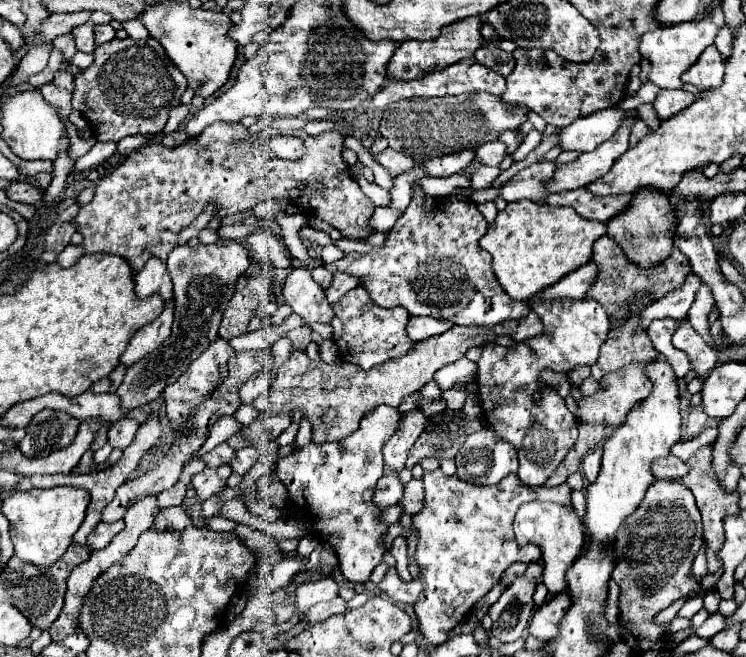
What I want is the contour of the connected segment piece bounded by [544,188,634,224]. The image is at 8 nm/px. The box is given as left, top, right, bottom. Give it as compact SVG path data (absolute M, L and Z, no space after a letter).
M580 188L580 190L572 190L572 192L560 192L560 194L546 196L544 202L552 204L552 206L572 206L580 216L606 224L618 212L624 212L632 198L634 198L634 194L598 198L598 196L592 196L588 190Z

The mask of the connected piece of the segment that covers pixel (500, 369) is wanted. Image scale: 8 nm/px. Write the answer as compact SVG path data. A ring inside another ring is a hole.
M532 300L532 310L542 318L544 332L532 340L524 340L514 346L486 344L478 362L478 396L482 400L482 424L496 432L498 438L510 442L518 450L518 478L528 486L540 486L552 476L560 460L568 454L578 440L576 416L566 408L556 388L538 382L538 374L544 368L554 372L570 372L576 366L594 366L598 350L608 338L610 324L608 314L596 300ZM542 392L542 400L534 400L532 394Z

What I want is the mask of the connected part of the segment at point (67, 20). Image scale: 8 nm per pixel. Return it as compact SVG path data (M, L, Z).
M70 12L70 14L52 14L50 18L48 18L48 22L44 24L44 28L42 28L42 36L40 38L50 38L50 40L54 40L56 36L60 36L60 34L70 34L72 32L72 28L76 28L76 26L80 26L80 24L84 24L84 22L88 22L90 20L90 14L92 12Z

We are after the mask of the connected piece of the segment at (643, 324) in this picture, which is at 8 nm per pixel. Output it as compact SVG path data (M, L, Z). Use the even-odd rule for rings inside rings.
M688 274L680 288L668 292L660 300L656 300L652 306L642 310L638 329L647 330L652 320L666 318L666 316L682 320L694 302L694 294L696 294L698 286L700 286L700 280L696 280L696 276L692 276L692 274Z

